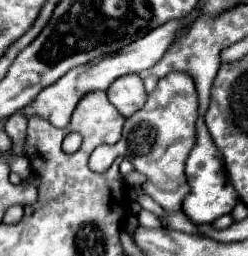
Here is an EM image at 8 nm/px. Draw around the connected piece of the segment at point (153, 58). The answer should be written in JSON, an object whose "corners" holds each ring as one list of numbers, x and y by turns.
{"corners":[[184,21,164,23,162,27,156,27,154,31,150,31,148,35,144,35,142,39,136,39,134,43,122,47,122,51,112,51,110,55,100,55,98,59,92,59,90,63,86,63,82,67,70,69,62,79,58,79,58,83,54,83,54,87,46,87,46,91,40,91,38,97,30,105,26,105,26,109,22,109,22,113,28,119,30,117,42,117,42,119,50,121,54,127,66,127,70,123,72,111,76,109,78,101,86,93,106,91,110,87,110,83,114,83,118,77,140,73,144,69,154,67,162,59,162,55,166,53,166,49,176,41,176,37,180,35,182,27,186,27]]}

